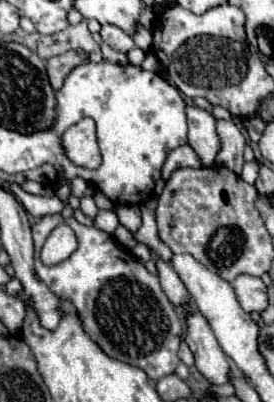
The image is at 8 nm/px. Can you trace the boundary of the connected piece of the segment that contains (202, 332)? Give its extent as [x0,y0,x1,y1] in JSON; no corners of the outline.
[185,304,231,386]

